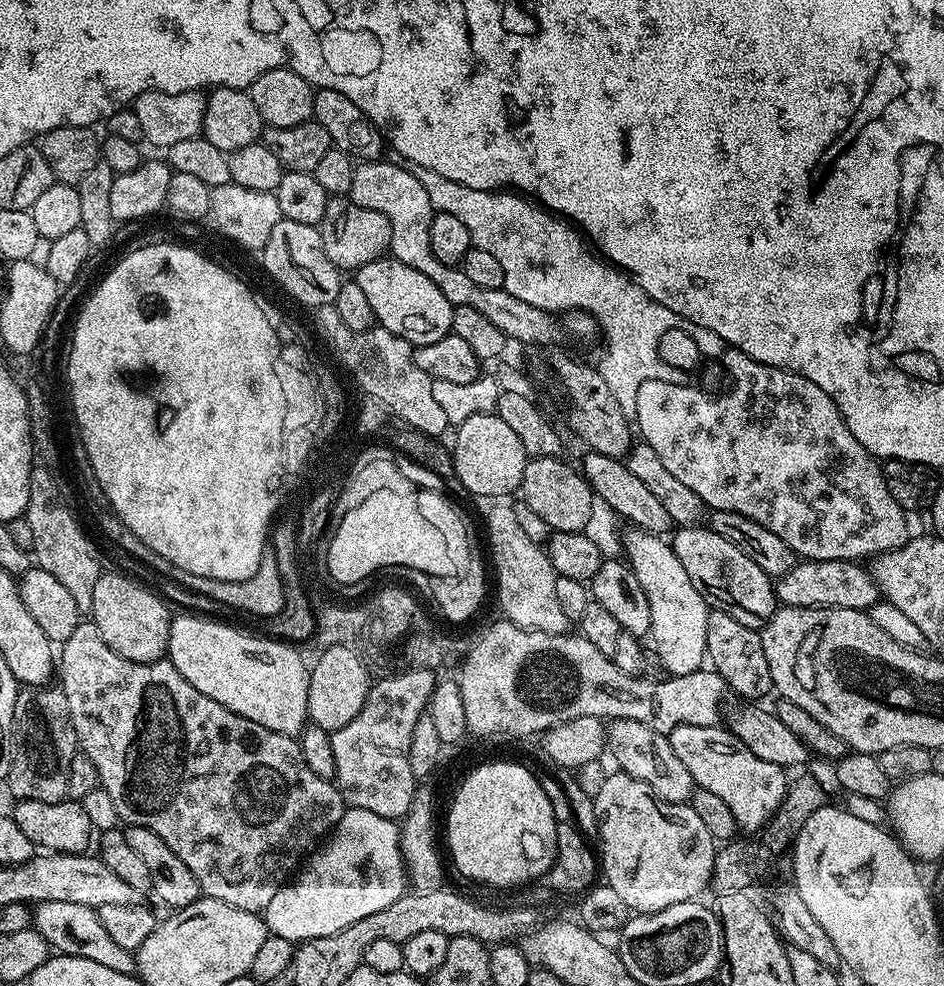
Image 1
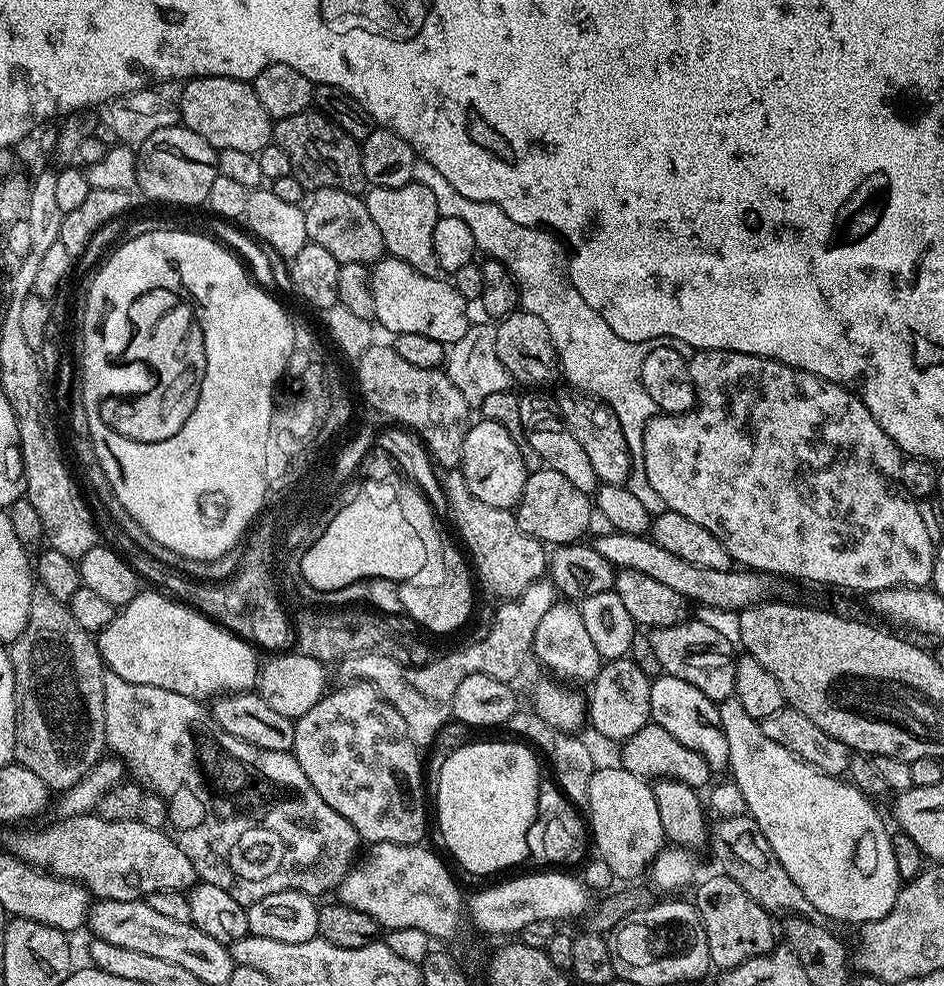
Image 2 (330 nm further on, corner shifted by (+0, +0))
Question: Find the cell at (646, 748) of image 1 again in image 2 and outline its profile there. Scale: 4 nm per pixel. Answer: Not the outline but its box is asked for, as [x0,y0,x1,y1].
[710,814,817,918]

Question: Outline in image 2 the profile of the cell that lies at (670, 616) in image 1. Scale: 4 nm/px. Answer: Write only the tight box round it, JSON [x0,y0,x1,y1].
[718,698,902,926]

